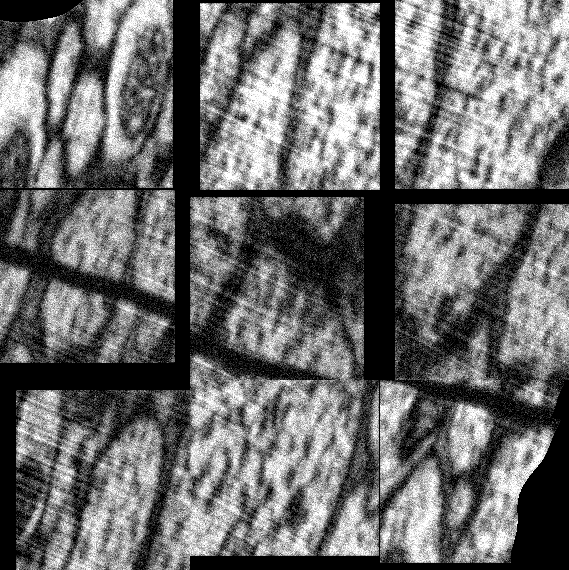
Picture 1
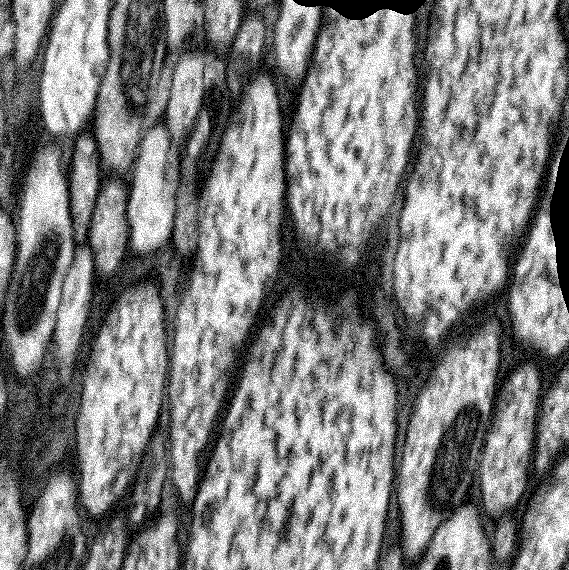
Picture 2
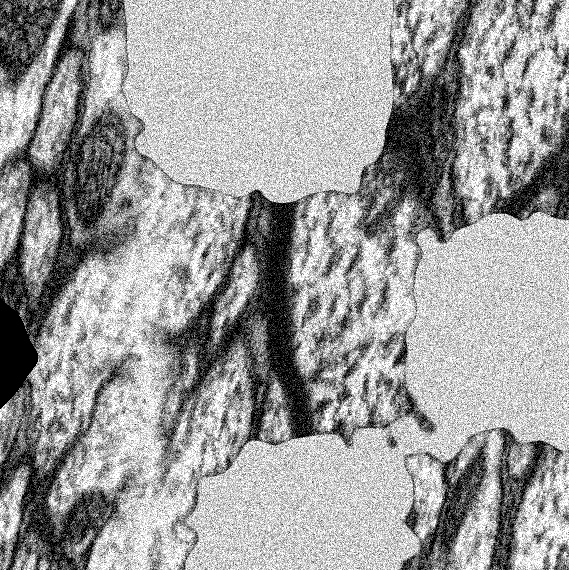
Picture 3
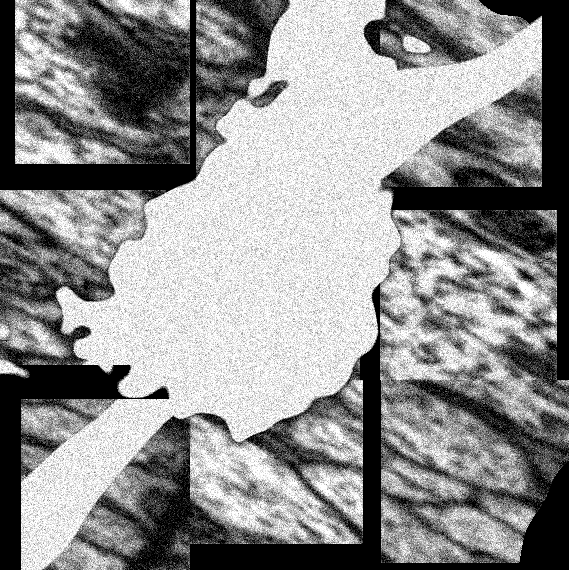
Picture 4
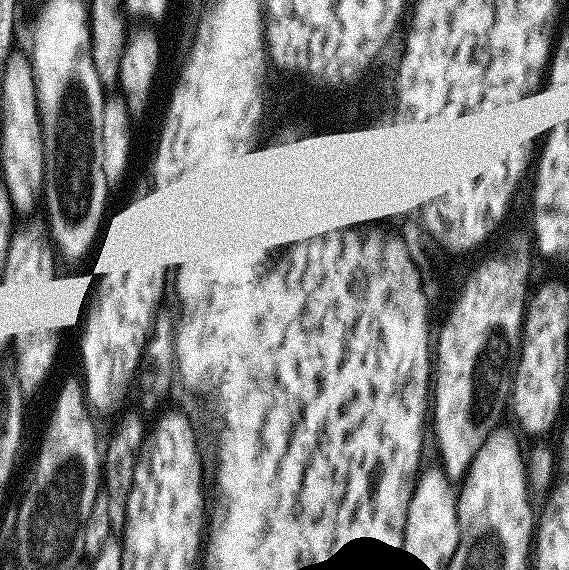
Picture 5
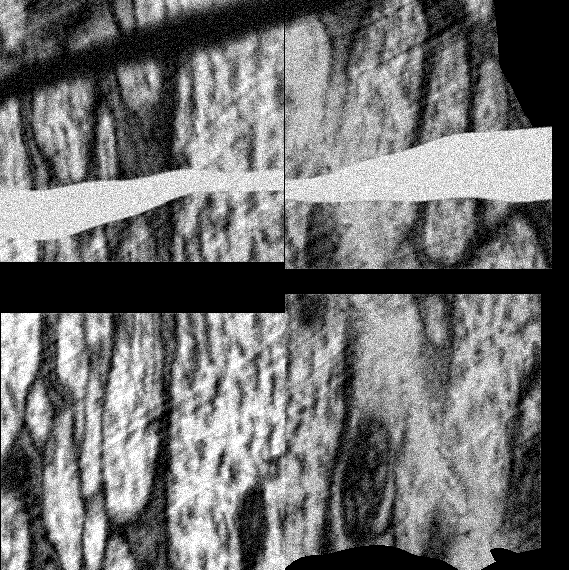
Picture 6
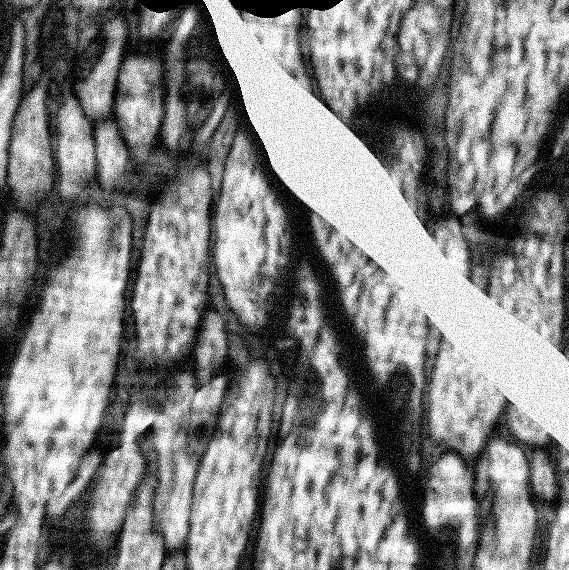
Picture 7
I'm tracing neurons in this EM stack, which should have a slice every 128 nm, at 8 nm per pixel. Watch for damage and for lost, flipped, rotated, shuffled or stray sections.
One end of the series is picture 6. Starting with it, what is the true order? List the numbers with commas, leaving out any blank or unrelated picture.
6, 7, 4, 3, 1, 5, 2

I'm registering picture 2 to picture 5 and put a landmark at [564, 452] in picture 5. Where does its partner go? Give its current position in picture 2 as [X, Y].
[524, 515]

